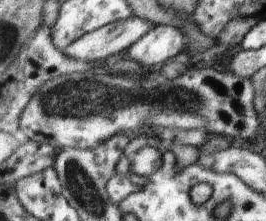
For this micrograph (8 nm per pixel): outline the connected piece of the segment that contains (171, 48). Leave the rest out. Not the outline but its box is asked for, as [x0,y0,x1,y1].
[128,24,186,72]

